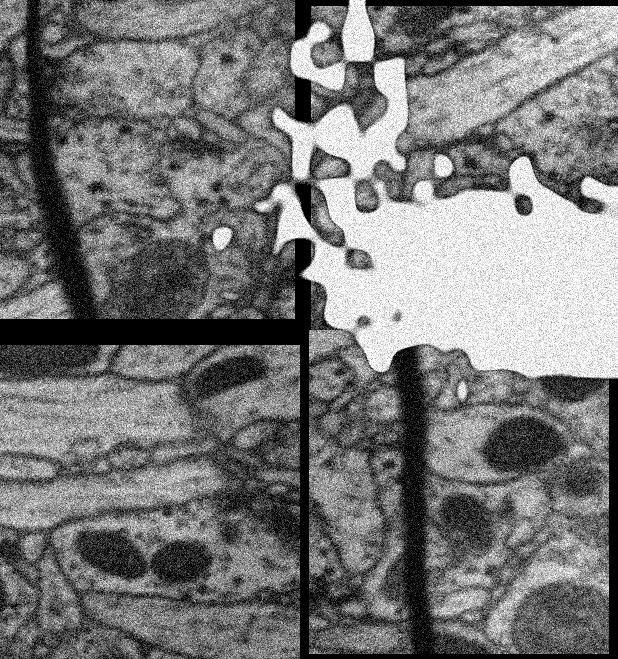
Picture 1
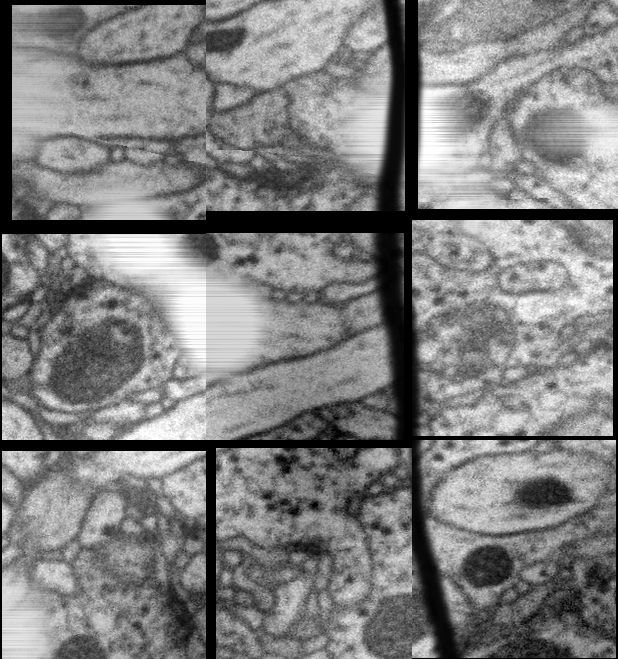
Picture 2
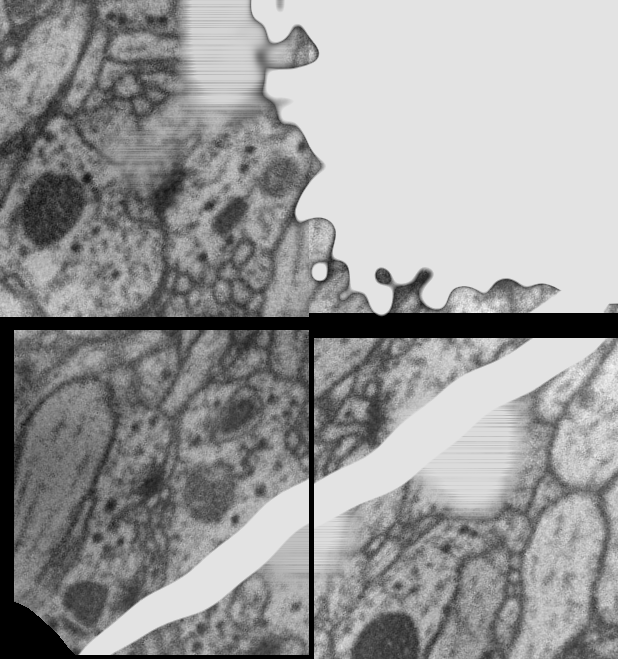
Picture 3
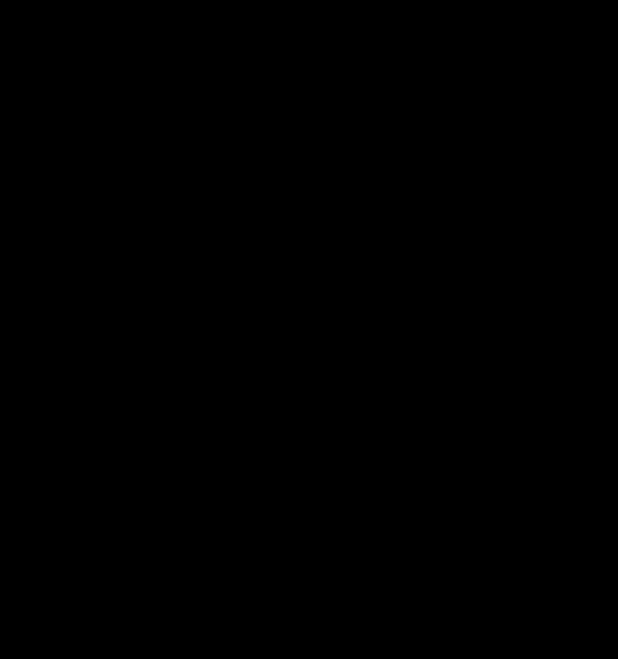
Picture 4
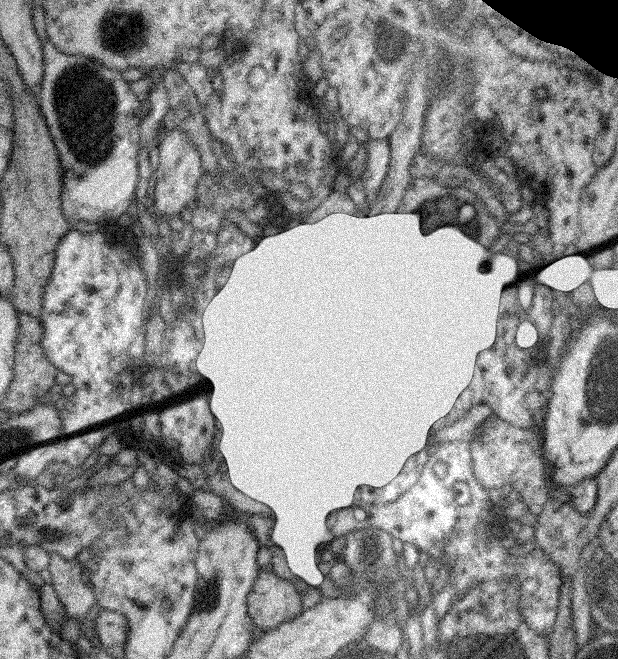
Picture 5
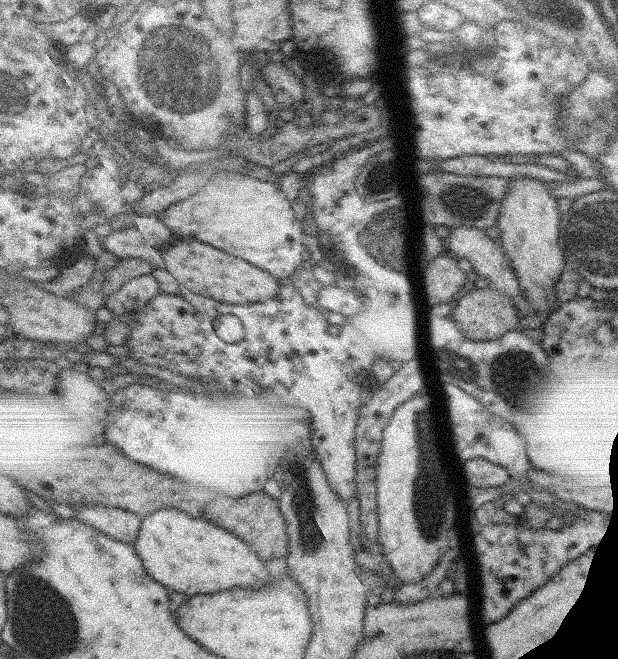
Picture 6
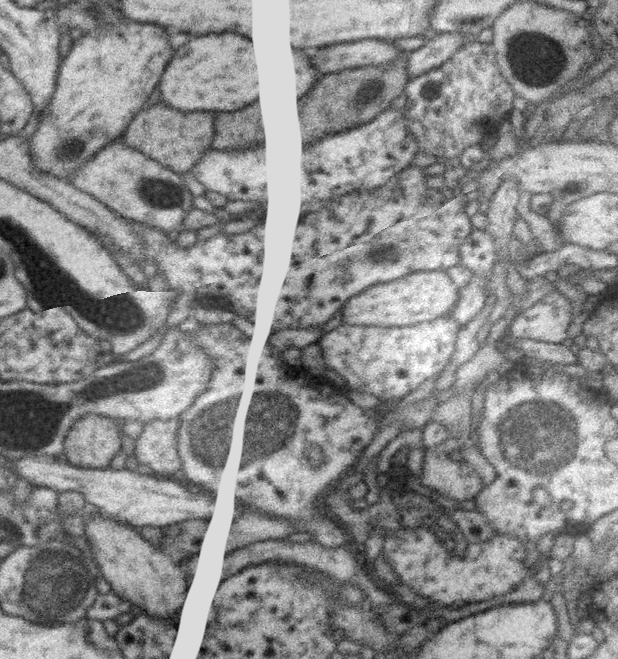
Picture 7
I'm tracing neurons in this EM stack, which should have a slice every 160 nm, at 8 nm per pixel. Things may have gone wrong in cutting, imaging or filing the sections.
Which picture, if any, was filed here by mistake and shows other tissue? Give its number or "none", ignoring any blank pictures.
none

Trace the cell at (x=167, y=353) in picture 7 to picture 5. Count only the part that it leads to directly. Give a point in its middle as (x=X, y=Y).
(x=220, y=629)

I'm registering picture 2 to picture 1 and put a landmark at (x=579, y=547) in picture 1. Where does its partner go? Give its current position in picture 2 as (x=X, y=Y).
(x=561, y=605)

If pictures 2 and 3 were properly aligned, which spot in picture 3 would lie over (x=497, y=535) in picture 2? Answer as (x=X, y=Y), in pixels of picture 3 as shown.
(x=45, y=396)

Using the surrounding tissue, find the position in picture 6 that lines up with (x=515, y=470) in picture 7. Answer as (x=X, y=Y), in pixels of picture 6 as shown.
(x=216, y=59)

